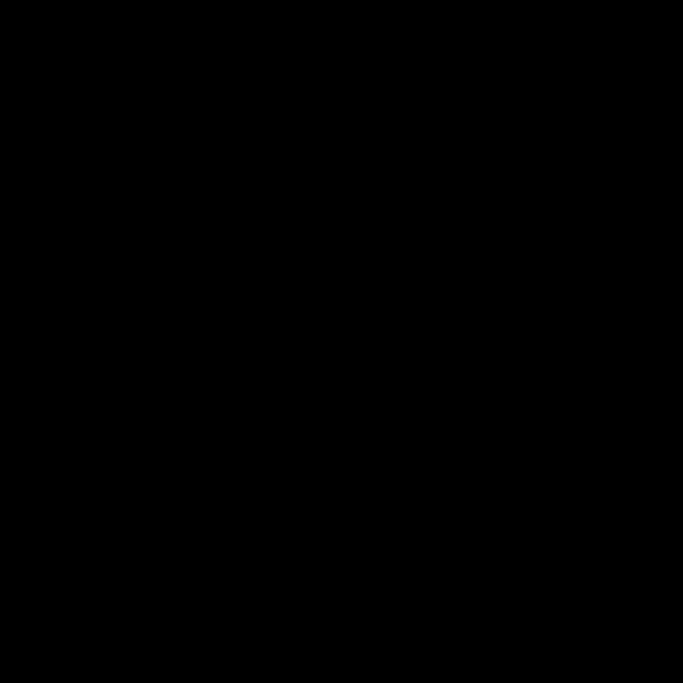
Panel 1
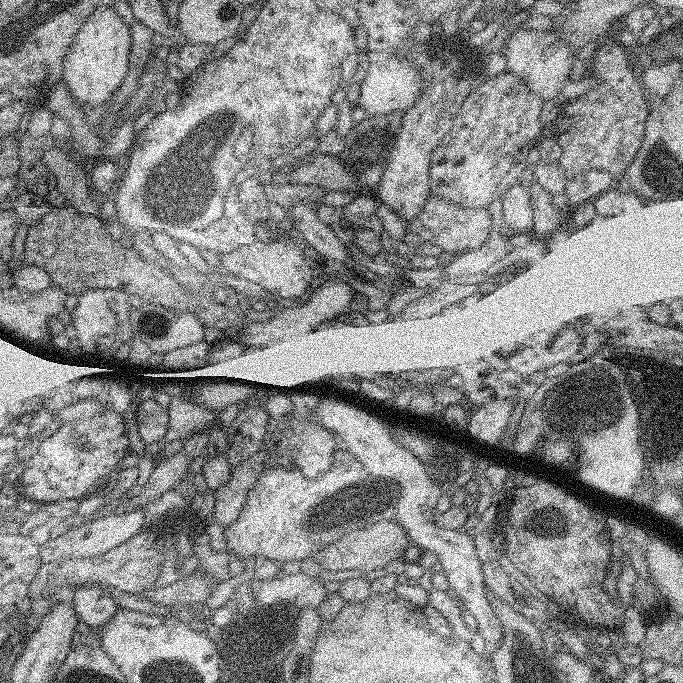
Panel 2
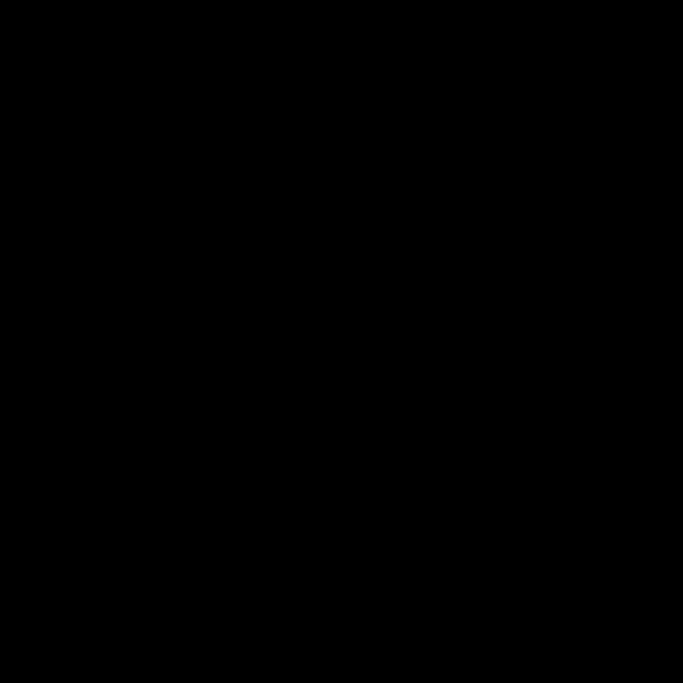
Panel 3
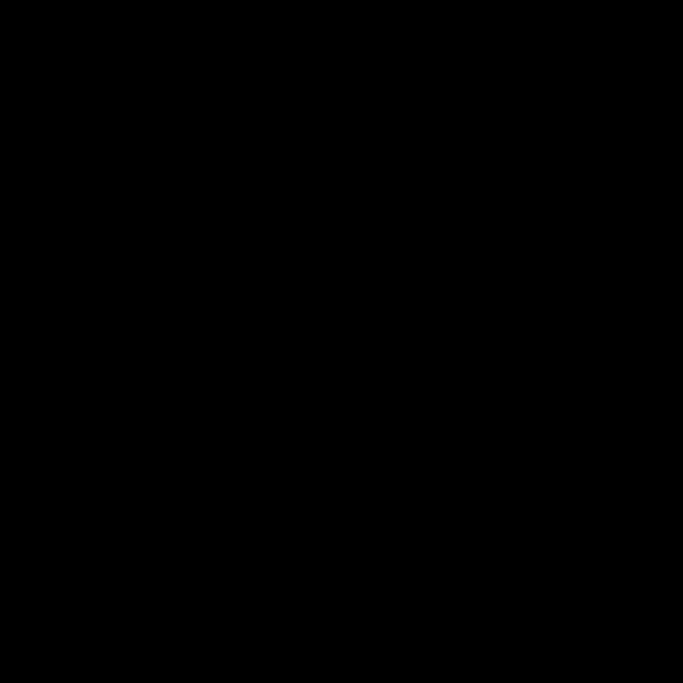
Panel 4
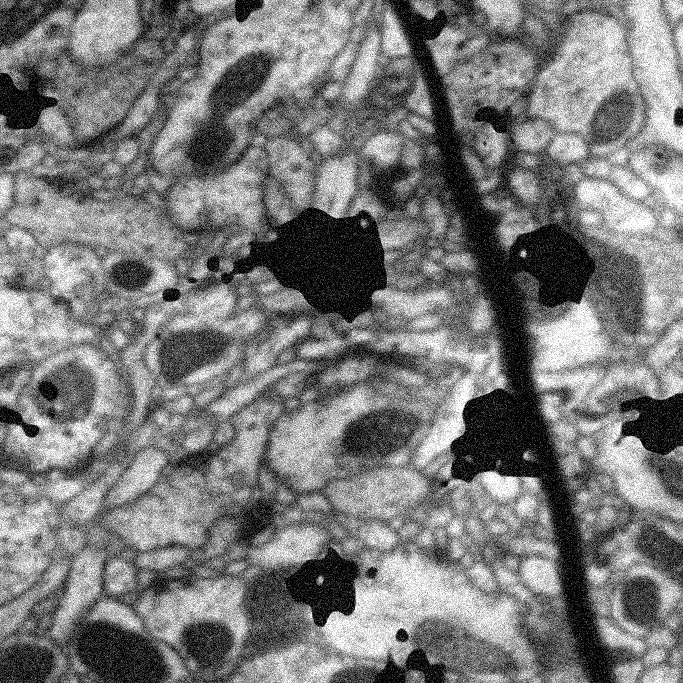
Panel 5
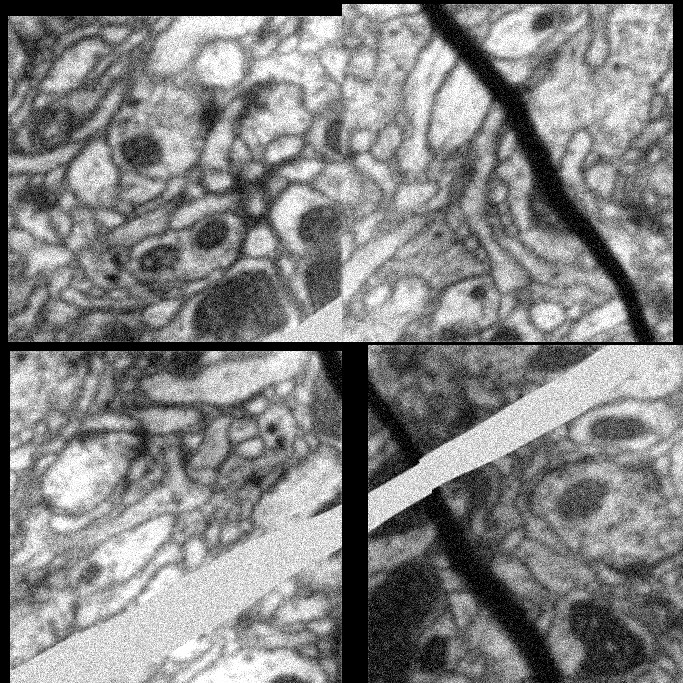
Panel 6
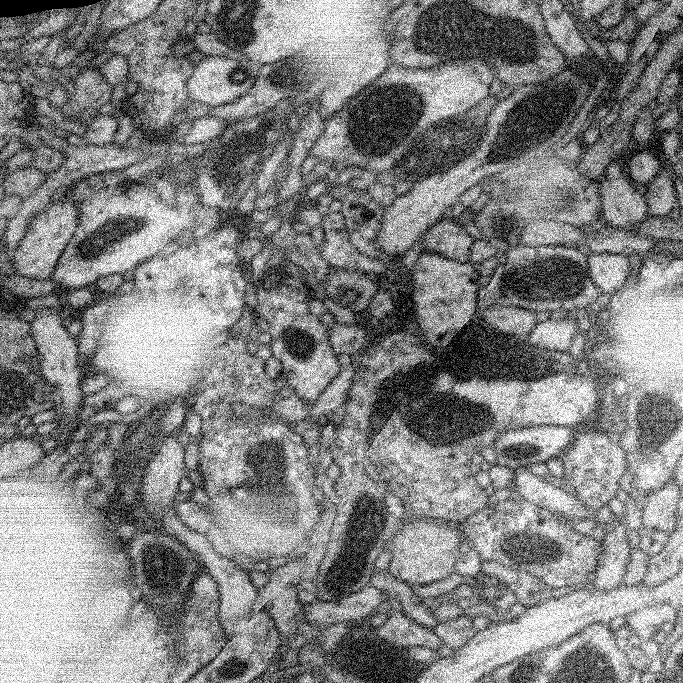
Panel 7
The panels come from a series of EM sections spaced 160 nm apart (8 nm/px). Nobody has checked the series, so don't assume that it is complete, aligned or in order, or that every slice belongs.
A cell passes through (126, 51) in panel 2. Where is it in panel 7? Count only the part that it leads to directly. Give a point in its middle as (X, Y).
(38, 257)

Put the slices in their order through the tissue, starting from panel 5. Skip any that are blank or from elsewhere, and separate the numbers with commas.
5, 2, 6, 7

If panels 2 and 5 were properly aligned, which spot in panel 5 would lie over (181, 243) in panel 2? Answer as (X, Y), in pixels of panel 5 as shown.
(160, 198)

